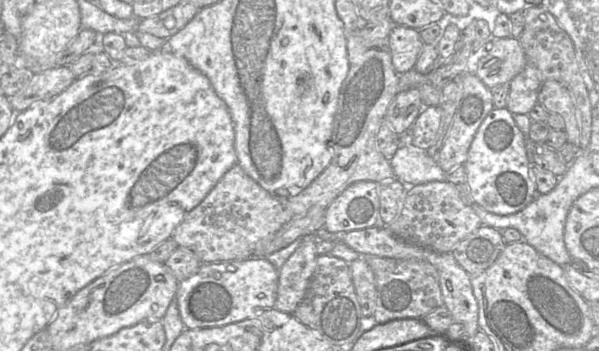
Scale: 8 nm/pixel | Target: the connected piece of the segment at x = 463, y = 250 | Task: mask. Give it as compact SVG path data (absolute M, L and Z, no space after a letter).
M481 225L461 240L451 253L471 277L478 276L495 262L505 248L502 231Z

